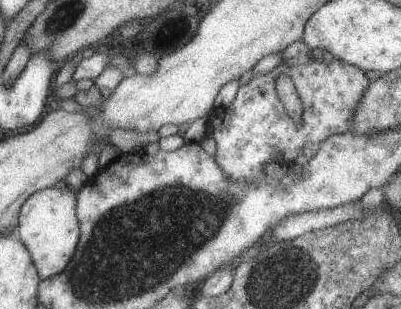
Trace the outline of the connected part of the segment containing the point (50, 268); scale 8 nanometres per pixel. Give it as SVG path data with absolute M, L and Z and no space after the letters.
M57 185L35 193L24 204L20 214L17 236L29 247L40 271L41 280L65 272L77 252L80 240L80 222L77 218L77 191L71 186Z

